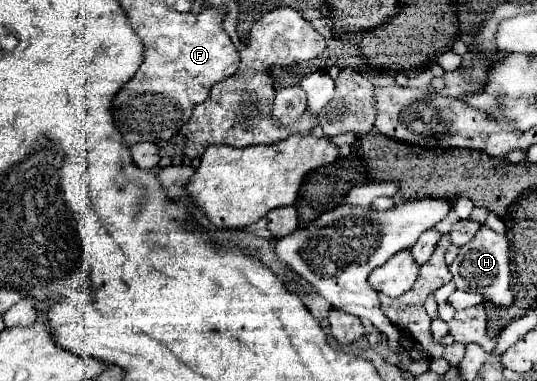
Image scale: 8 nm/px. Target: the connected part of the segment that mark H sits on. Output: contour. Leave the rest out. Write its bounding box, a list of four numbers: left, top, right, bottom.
[450,227,512,307]

